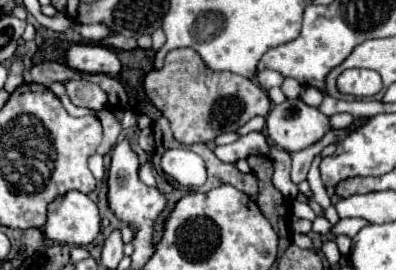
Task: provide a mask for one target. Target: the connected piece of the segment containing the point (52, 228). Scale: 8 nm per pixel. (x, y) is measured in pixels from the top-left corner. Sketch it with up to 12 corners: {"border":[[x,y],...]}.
{"border":[[77,190],[49,202],[43,236],[91,244],[97,204]]}

